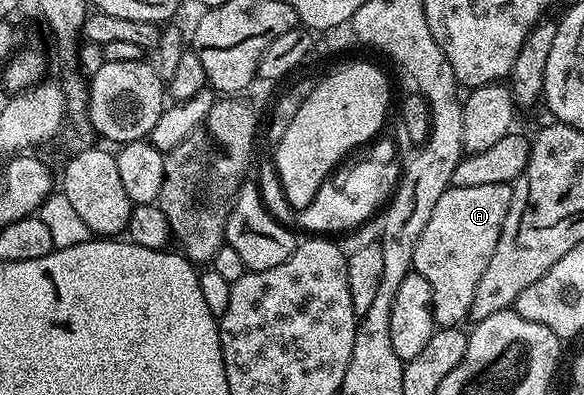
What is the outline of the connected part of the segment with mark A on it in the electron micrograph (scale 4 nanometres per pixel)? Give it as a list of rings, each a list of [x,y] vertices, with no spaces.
[[[511,183],[498,185],[470,185],[469,187],[449,187],[442,197],[438,197],[438,205],[434,205],[434,213],[430,213],[430,221],[426,221],[426,229],[422,229],[422,237],[418,237],[418,245],[414,245],[413,272],[426,281],[430,281],[432,294],[432,316],[436,319],[437,328],[458,327],[468,319],[470,301],[474,299],[474,288],[482,278],[482,272],[494,257],[494,245],[498,245],[498,237],[502,233],[502,225],[506,221],[506,213],[510,209],[512,196]]]

